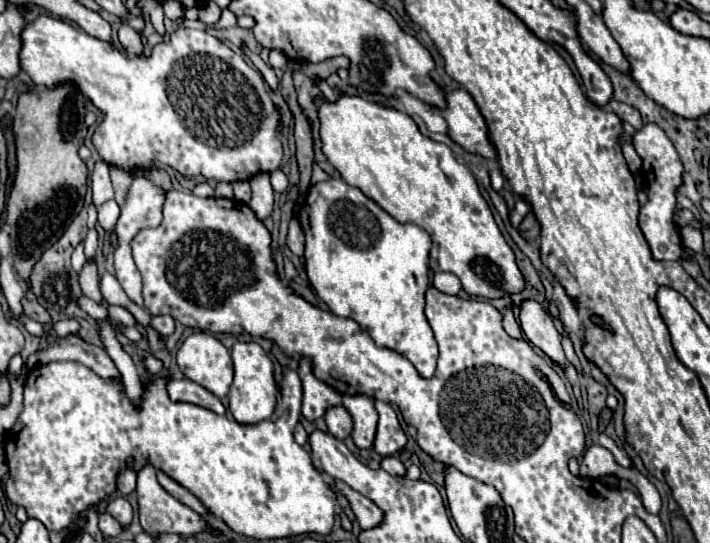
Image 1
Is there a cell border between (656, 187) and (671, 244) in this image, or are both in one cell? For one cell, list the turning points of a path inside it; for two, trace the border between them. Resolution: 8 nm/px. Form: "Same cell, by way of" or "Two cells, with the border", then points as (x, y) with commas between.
Same cell, by way of (670, 200), (667, 242)

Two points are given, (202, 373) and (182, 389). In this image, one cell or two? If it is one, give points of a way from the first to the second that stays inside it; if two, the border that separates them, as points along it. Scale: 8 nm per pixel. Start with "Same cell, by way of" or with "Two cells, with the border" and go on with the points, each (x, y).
Two cells, with the border (186, 377), (189, 380), (193, 380), (193, 382), (197, 382), (197, 384), (200, 384), (203, 388), (206, 388), (221, 399)

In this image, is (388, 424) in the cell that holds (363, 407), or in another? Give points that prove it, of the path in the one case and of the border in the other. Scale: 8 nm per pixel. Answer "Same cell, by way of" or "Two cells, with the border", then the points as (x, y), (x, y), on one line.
Two cells, with the border (372, 452), (373, 442), (375, 442), (375, 436), (378, 430), (378, 412), (375, 410), (374, 401)

